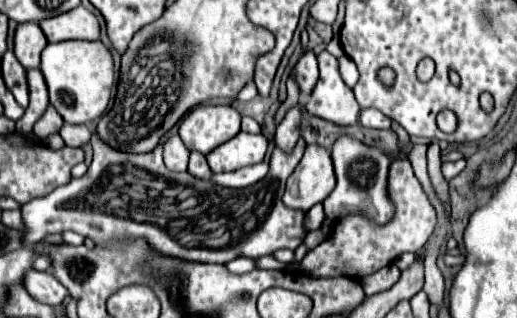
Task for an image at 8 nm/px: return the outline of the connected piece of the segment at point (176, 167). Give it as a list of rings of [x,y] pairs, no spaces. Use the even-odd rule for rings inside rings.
[[[172,132],[166,142],[164,142],[164,164],[168,170],[174,172],[186,172],[186,162],[188,162],[190,150],[184,146],[180,136]]]

